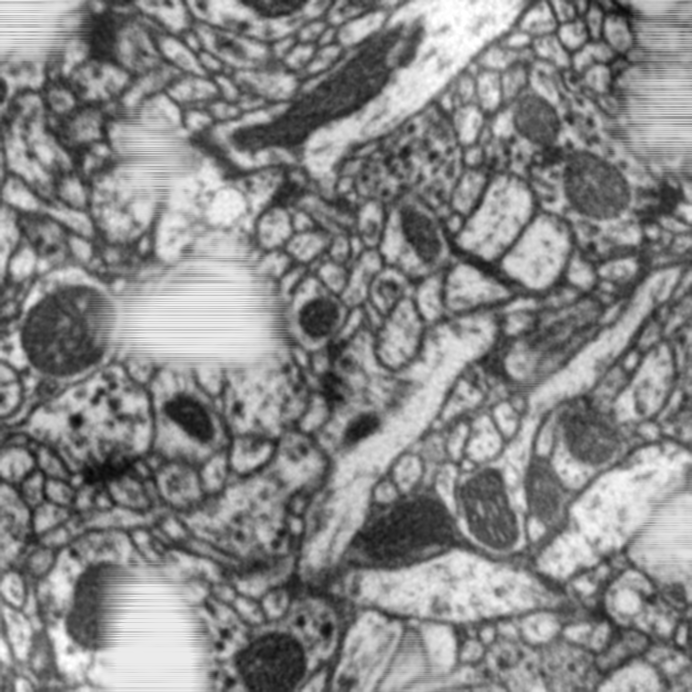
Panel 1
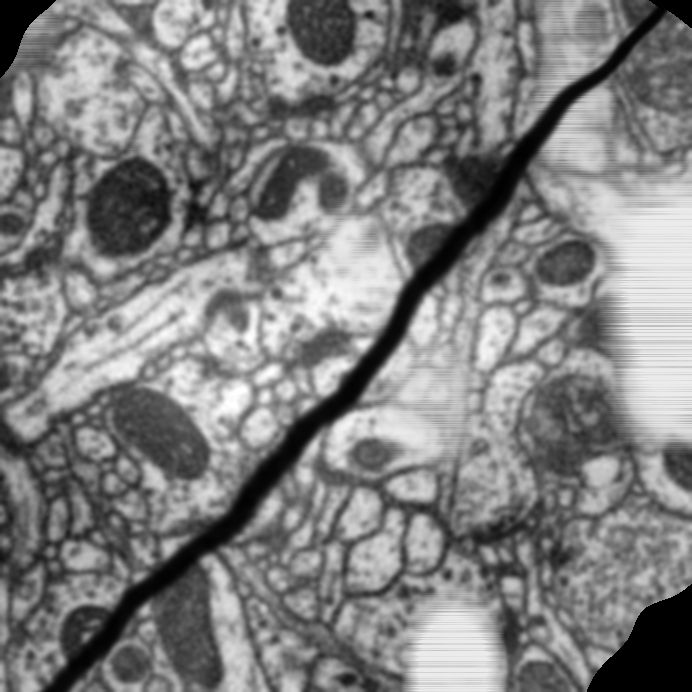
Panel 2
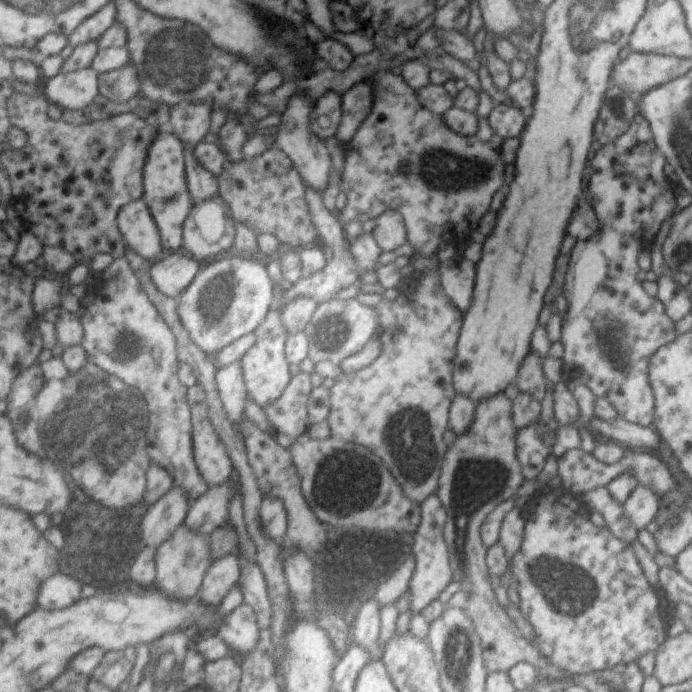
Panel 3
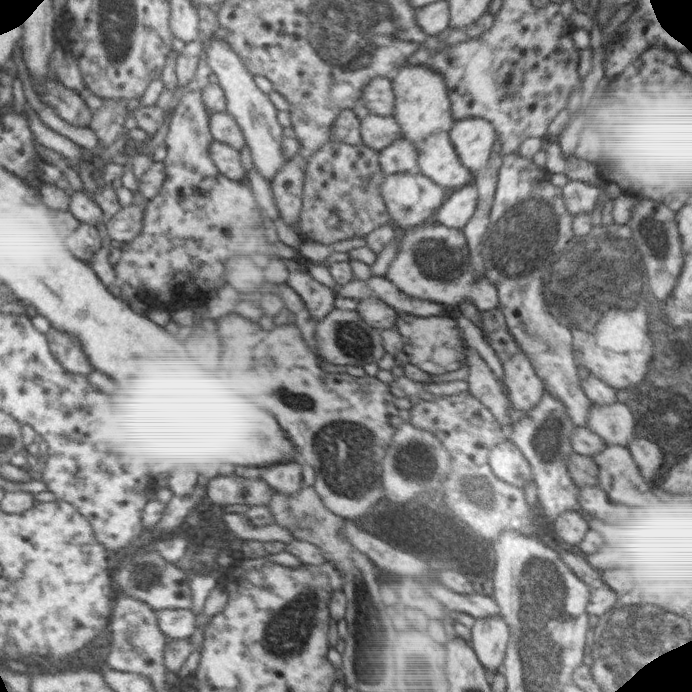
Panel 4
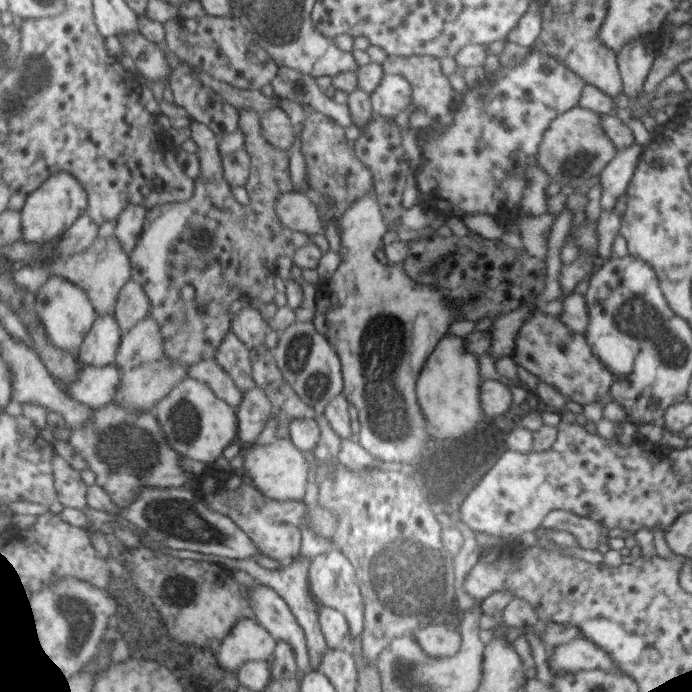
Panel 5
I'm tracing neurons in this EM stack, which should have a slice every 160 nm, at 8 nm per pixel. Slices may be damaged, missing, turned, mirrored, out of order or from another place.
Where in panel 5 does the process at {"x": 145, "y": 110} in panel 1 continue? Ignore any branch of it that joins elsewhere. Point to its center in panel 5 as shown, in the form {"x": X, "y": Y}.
{"x": 392, "y": 95}

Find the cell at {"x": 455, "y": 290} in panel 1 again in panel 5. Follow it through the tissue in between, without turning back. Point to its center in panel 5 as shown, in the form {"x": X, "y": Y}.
{"x": 95, "y": 388}

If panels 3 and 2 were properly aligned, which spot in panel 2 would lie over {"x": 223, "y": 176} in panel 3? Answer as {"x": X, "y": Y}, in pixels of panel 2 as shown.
{"x": 321, "y": 538}

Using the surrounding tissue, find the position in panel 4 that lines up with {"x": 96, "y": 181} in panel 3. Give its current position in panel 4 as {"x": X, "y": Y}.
{"x": 491, "y": 81}

